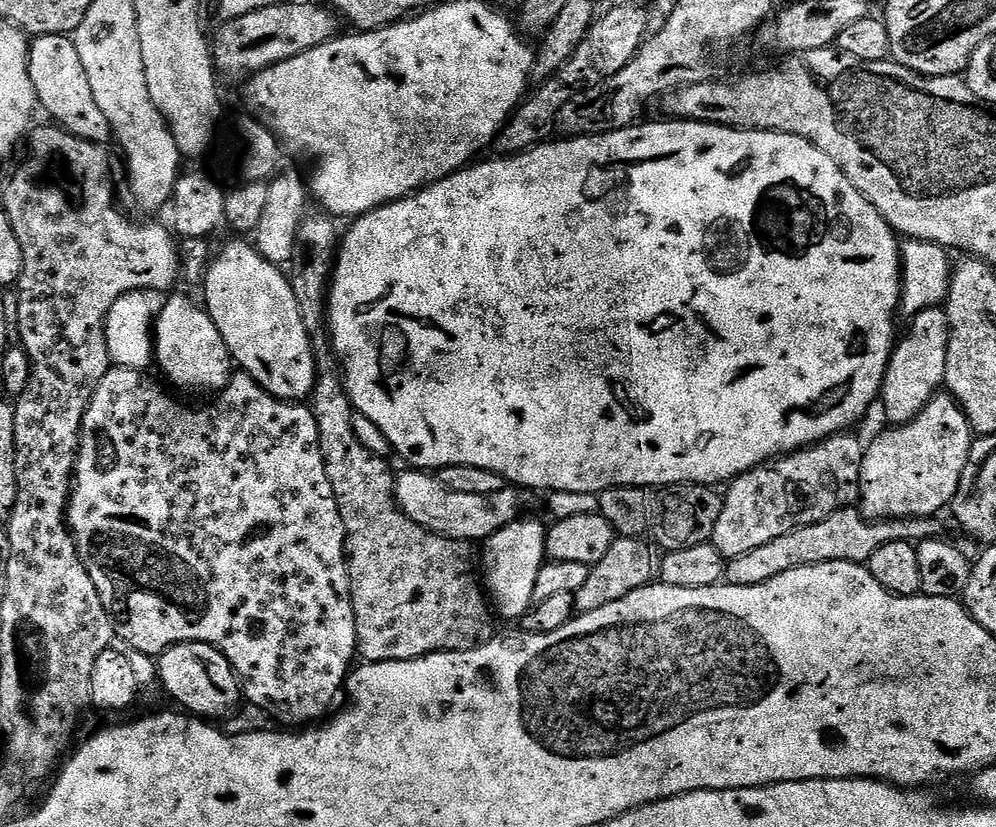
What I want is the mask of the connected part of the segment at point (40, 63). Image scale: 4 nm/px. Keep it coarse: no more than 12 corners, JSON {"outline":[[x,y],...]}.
{"outline":[[69,35],[37,37],[39,105],[73,136],[104,146],[112,124]]}

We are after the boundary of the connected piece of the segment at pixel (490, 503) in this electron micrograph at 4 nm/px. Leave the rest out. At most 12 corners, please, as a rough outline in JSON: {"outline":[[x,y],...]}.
{"outline":[[431,471],[396,476],[397,503],[439,536],[483,542],[525,493],[468,494]]}

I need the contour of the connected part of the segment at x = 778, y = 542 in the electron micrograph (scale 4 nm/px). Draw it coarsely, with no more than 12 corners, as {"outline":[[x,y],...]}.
{"outline":[[839,508],[727,561],[758,586],[822,562],[867,565],[886,542],[935,540],[939,519]]}

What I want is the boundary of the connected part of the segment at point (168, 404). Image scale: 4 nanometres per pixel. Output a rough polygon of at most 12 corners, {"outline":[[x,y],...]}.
{"outline":[[108,369],[71,531],[153,658],[323,721],[358,656],[315,411]]}

